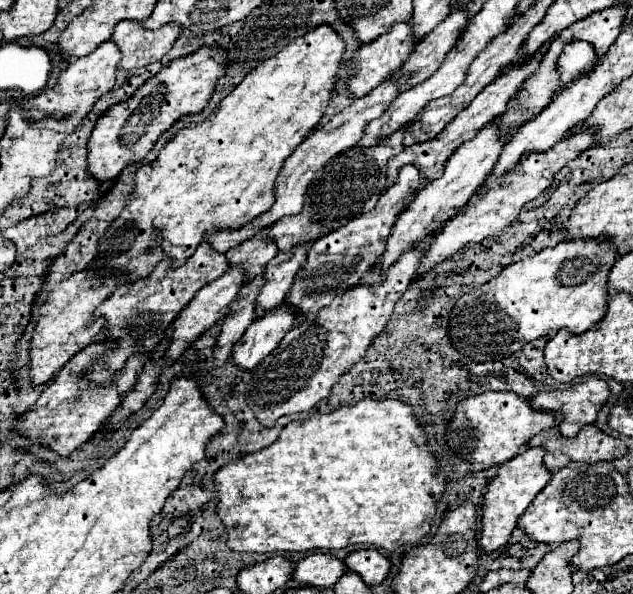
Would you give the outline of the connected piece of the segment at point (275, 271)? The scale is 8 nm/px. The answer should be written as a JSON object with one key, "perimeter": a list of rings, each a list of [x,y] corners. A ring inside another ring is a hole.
{"perimeter":[[[296,246],[294,250],[290,250],[290,254],[278,252],[276,258],[266,264],[266,274],[264,274],[266,284],[262,286],[262,290],[258,294],[256,312],[254,312],[256,320],[262,318],[262,314],[276,308],[278,302],[284,300],[286,292],[292,286],[296,272],[306,262],[306,250],[308,250],[308,246]]]}

